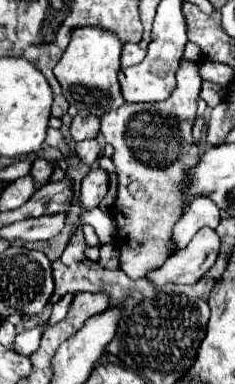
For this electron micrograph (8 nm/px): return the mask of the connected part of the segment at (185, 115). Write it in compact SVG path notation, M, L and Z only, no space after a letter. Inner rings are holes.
M181 59L181 65L179 65L179 69L177 69L177 87L175 87L175 91L171 93L169 99L159 101L159 103L139 103L139 105L135 105L135 103L133 103L133 105L131 105L131 103L125 103L125 105L121 105L119 109L109 111L109 113L103 115L103 119L101 119L101 133L103 133L105 141L115 147L115 153L113 153L111 159L113 159L113 165L115 165L115 169L117 169L117 199L115 199L113 209L111 209L111 215L113 215L113 219L115 219L115 223L117 223L115 247L119 249L119 255L121 255L121 257L119 257L119 269L125 271L131 279L141 279L141 277L145 277L147 271L151 271L151 267L159 267L159 263L165 263L165 259L175 251L175 245L173 245L173 225L177 223L179 215L183 213L183 193L181 193L181 191L183 191L183 185L185 185L187 179L189 179L187 171L191 171L191 169L199 163L199 147L197 147L195 141L193 141L191 127L193 127L193 121L195 121L195 111L197 111L197 99L199 99L201 83L203 83L203 79L201 79L201 75L199 75L197 63L195 63L195 61Z

